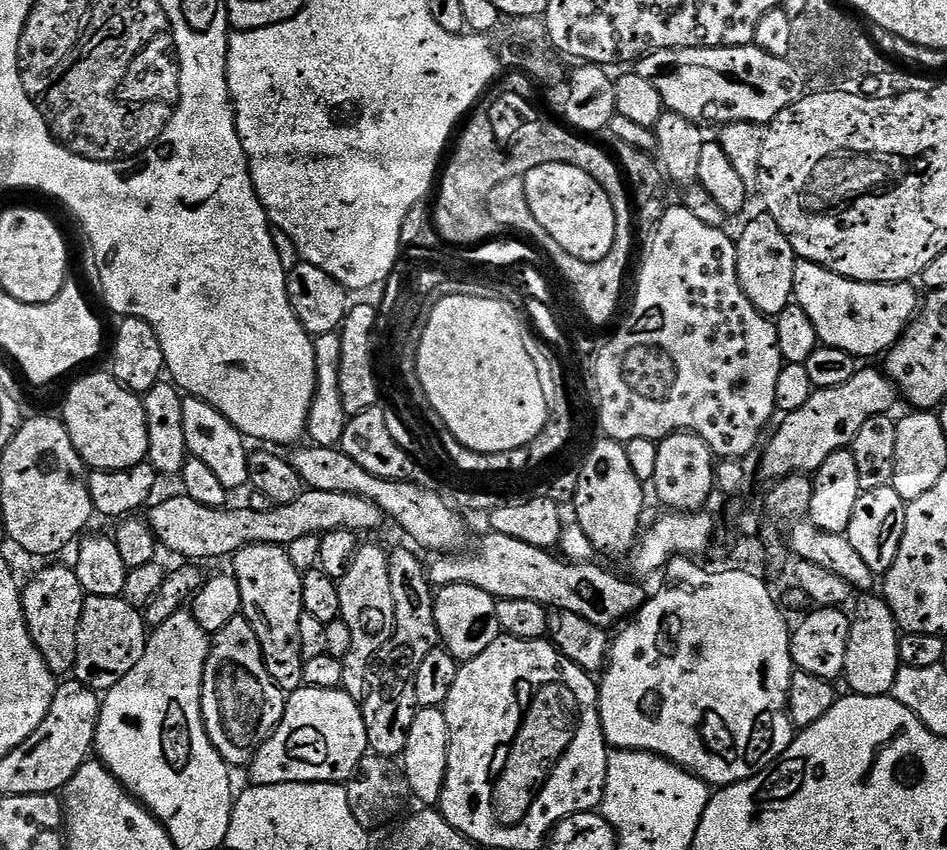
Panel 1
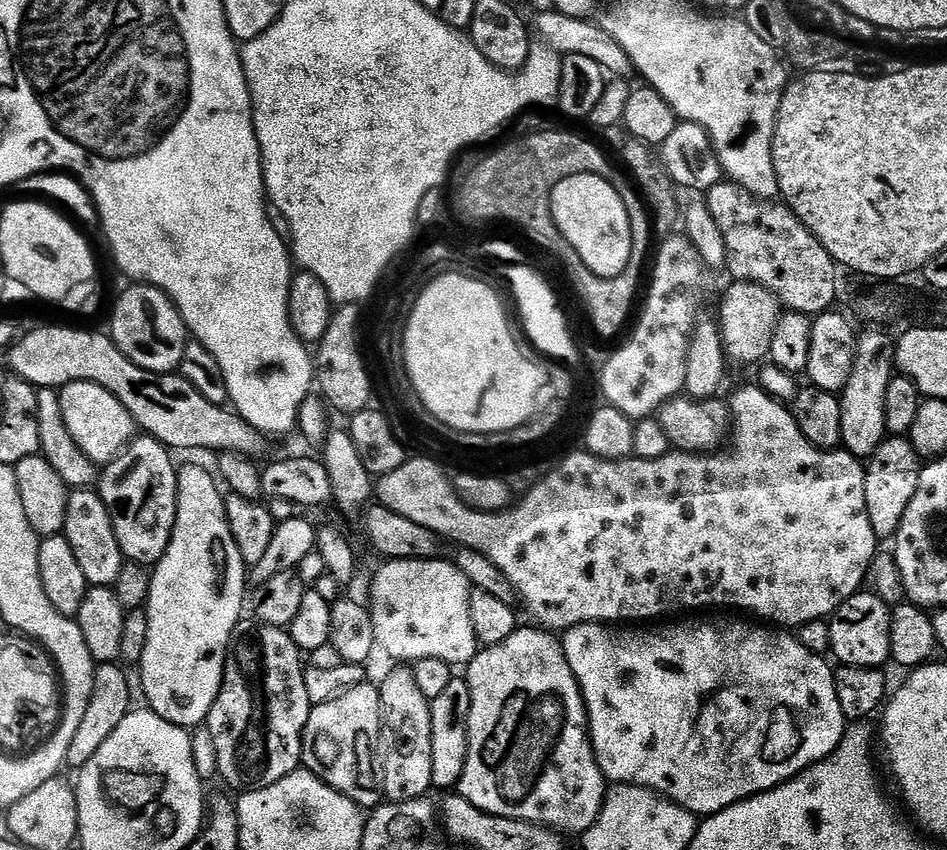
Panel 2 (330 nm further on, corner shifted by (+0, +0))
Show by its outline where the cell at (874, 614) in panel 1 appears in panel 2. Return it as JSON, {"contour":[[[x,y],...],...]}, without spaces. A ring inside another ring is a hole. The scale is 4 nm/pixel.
{"contour":[[[861,590],[848,600],[843,600],[827,621],[828,647],[831,655],[840,659],[841,665],[850,668],[880,668],[889,663],[890,650],[890,622],[892,614],[890,605],[875,591]]]}

